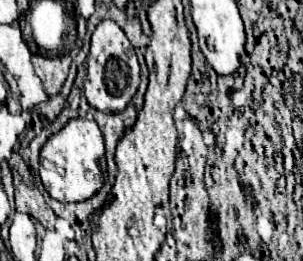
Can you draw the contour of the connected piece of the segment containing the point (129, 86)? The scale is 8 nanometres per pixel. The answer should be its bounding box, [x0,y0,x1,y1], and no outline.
[84,19,140,113]

